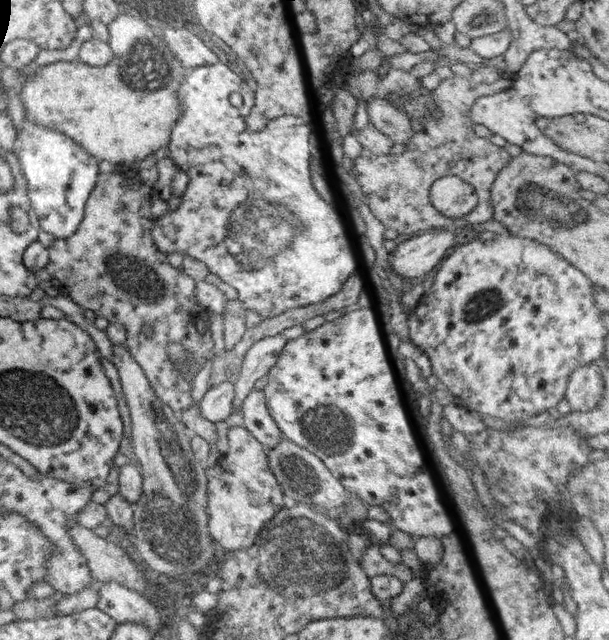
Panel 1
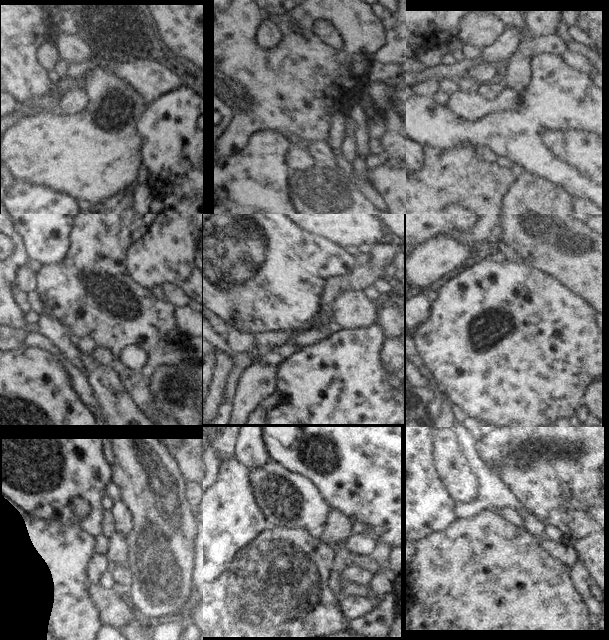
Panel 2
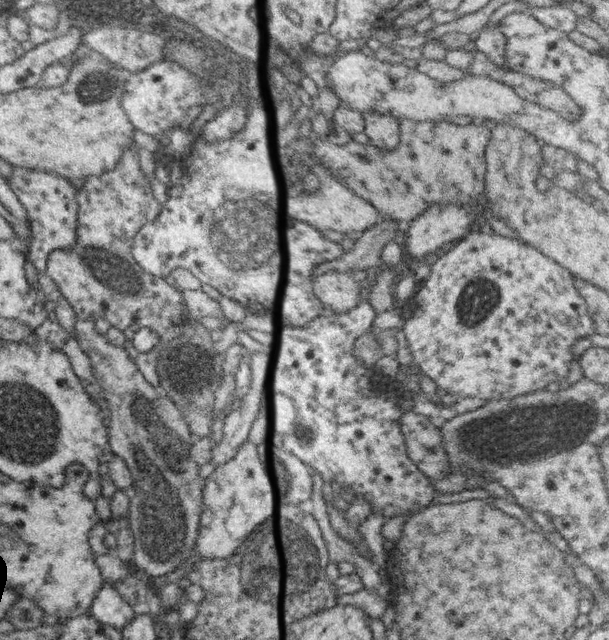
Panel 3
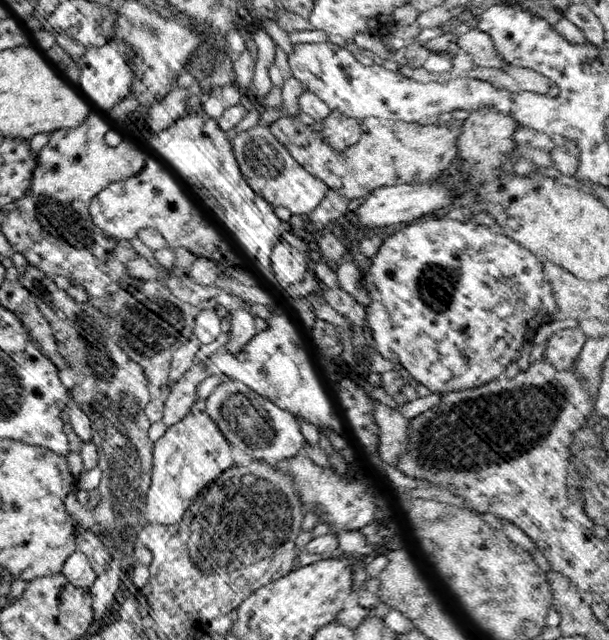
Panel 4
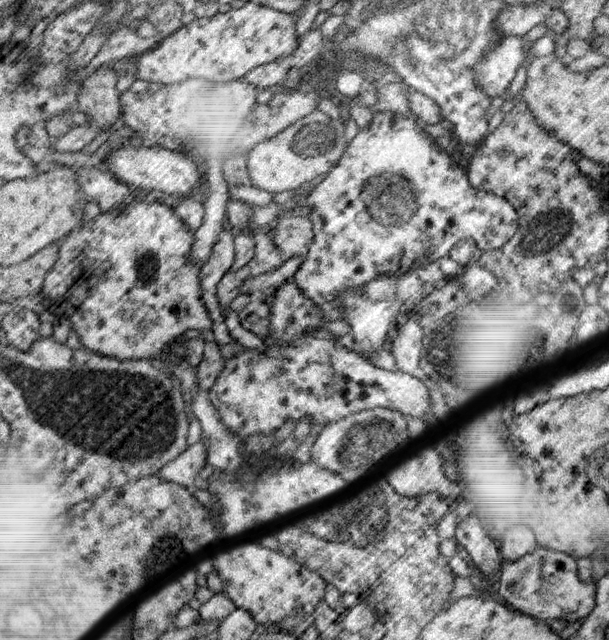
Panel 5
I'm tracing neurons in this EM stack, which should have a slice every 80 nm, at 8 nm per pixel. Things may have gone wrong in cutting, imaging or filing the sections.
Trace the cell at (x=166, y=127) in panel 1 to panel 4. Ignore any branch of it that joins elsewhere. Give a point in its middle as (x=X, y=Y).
(x=21, y=92)

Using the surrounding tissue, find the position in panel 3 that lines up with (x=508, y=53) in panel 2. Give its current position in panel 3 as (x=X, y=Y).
(x=476, y=17)

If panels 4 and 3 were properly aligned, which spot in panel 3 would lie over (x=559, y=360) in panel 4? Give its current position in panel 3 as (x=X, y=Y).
(x=599, y=371)

